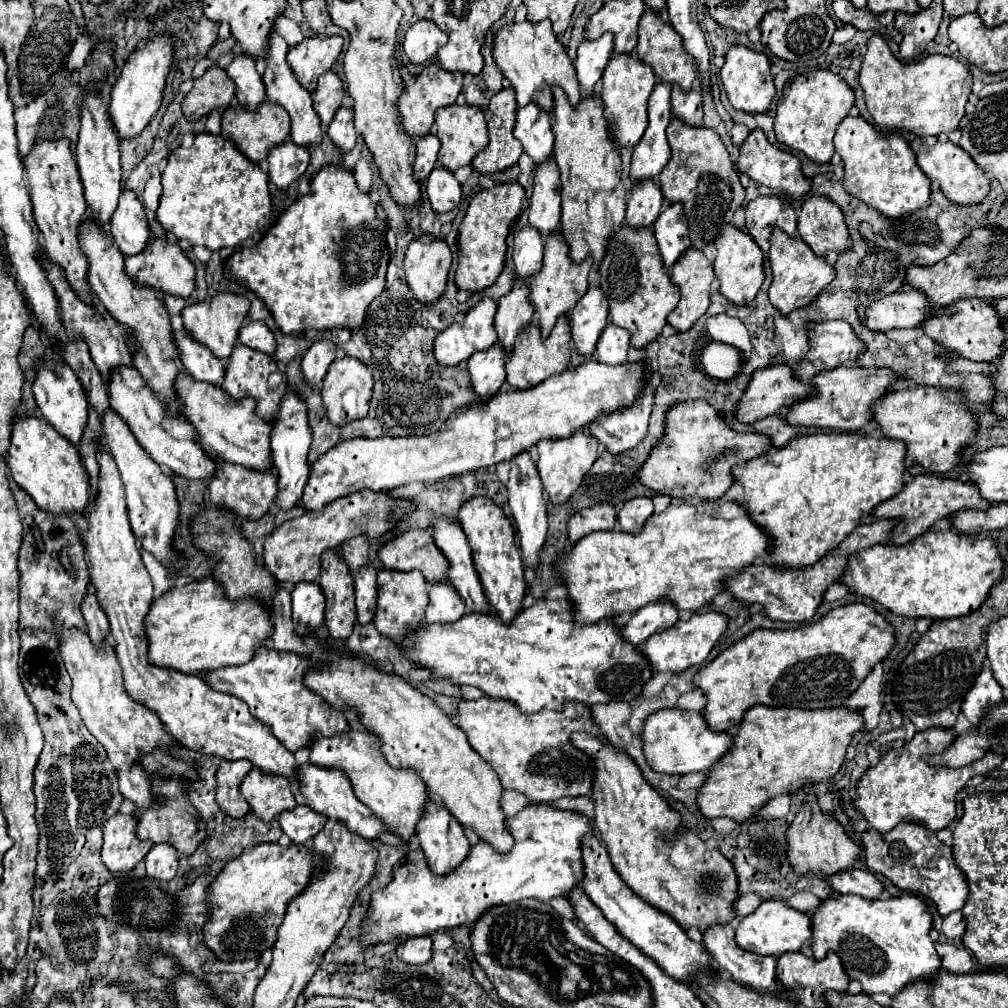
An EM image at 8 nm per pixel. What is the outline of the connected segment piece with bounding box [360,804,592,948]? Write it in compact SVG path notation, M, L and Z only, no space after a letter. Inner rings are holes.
M534 804L508 818L506 828L514 836L510 852L496 852L488 842L478 840L478 844L470 848L466 860L444 876L438 876L428 868L426 856L414 838L408 854L394 864L392 882L386 888L372 892L366 918L360 924L362 946L386 944L402 934L428 936L436 930L452 930L476 922L494 906L524 898L548 902L550 898L566 896L574 884L580 884L584 876L580 840L592 830L588 816Z

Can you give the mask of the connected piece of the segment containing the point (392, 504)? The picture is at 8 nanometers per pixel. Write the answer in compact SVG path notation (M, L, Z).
M360 490L354 494L348 494L340 500L334 500L332 504L326 504L318 512L306 512L302 518L294 518L284 522L282 526L274 528L264 538L264 568L278 578L278 582L298 584L298 582L312 582L320 574L320 556L328 548L338 548L342 542L368 534L368 536L380 536L388 530L392 530L406 512L410 512L414 506L408 500L402 498L390 498L386 492L368 492Z

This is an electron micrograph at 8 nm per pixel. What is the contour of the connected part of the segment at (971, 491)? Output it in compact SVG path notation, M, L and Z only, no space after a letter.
M924 474L924 476L914 476L898 496L878 504L872 510L872 518L896 518L898 524L894 526L888 544L890 546L902 546L908 544L910 540L914 540L916 536L924 534L938 518L944 518L952 512L958 510L966 510L966 508L976 508L976 510L984 510L990 504L980 496L978 488L974 484L968 482L960 482L960 480L952 480L952 478L942 478L936 474Z

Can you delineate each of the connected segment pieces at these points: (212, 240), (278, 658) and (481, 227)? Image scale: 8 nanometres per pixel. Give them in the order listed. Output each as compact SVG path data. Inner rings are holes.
M196 134L196 140L190 148L176 148L168 156L168 166L162 172L162 196L160 208L156 212L158 222L166 232L172 232L176 238L190 240L192 246L206 246L210 250L220 250L226 246L236 246L238 242L250 238L256 230L264 228L272 218L272 200L268 192L268 174L260 164L252 164L232 140L214 134Z
M260 648L252 656L250 662L242 666L228 666L212 670L204 680L210 688L226 694L234 694L240 700L244 700L250 708L250 714L256 716L260 722L272 728L274 736L290 750L296 752L300 748L310 746L312 736L316 732L324 736L334 736L344 730L350 730L356 726L356 712L346 710L340 712L332 708L322 696L314 694L304 686L304 672L310 664L316 664L316 660L294 654L294 652L280 652L280 650L268 650Z
M518 182L496 184L494 188L482 190L472 198L468 212L460 224L460 232L458 232L458 246L460 246L458 260L460 262L456 270L456 286L460 290L480 292L496 282L506 260L506 236L516 216L526 206L528 206L528 198L526 198L524 188Z

